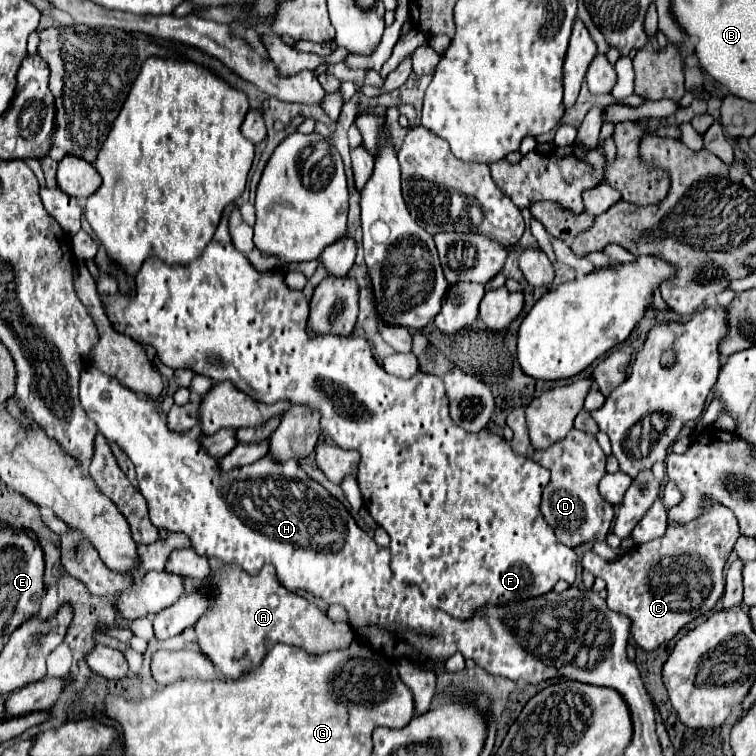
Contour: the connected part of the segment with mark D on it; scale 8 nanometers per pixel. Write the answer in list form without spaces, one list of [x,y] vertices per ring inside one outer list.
[[[516,408],[508,414],[508,426],[514,432],[512,448],[518,454],[524,454],[526,458],[546,466],[552,474],[548,486],[542,492],[540,512],[544,520],[552,526],[556,538],[570,548],[576,548],[592,540],[594,542],[606,540],[612,526],[612,518],[614,518],[614,506],[608,504],[598,492],[598,482],[606,474],[606,454],[598,446],[596,438],[592,434],[572,428],[566,438],[554,442],[544,450],[536,450],[530,444],[528,426],[526,426],[526,420],[522,418],[522,412],[524,408]]]

